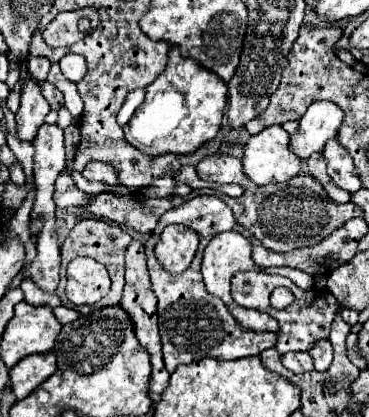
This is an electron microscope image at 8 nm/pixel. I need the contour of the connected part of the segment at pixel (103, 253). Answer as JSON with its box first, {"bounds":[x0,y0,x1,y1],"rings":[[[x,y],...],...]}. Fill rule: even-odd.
{"bounds":[56,218,132,306],"rings":[[[94,218],[80,220],[80,222],[72,228],[72,232],[70,232],[70,236],[64,240],[64,244],[60,246],[61,267],[56,295],[60,298],[62,304],[66,306],[69,302],[65,294],[67,282],[66,269],[68,262],[74,260],[76,256],[90,256],[90,258],[106,264],[106,268],[108,268],[108,272],[110,272],[110,280],[112,280],[112,288],[110,288],[110,292],[108,292],[106,304],[108,304],[108,306],[110,306],[110,304],[118,304],[120,298],[122,298],[122,288],[124,288],[124,252],[126,252],[126,248],[128,248],[130,242],[132,242],[132,236],[130,236],[124,228],[120,228],[118,224],[108,224],[108,222],[104,222],[104,220],[94,220]]]}

